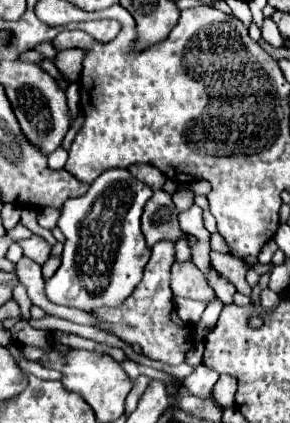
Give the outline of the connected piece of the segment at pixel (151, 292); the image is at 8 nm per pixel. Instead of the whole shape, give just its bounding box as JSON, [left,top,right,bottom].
[95,240,195,366]

